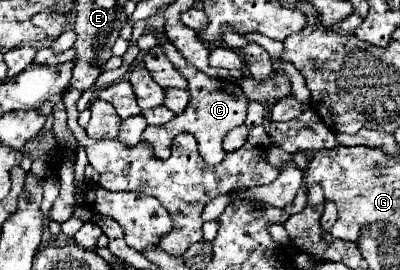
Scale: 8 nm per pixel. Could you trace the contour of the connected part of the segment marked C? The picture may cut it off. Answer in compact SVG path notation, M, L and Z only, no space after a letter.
M159 34L159 38L163 40L163 50L165 50L167 58L187 78L187 82L189 82L187 90L191 94L191 102L189 102L189 106L187 106L187 110L183 114L173 116L173 120L169 120L167 124L163 124L163 126L147 126L141 138L147 140L153 146L153 152L155 152L157 158L167 158L169 156L171 140L177 134L181 134L181 132L189 132L189 134L193 134L197 138L199 152L201 152L203 160L207 164L215 166L227 154L223 150L223 138L225 138L225 134L245 122L247 96L241 92L241 88L233 88L233 86L237 86L235 82L231 82L231 80L219 80L219 78L209 78L203 72L199 72L197 68L193 68L191 64L187 64L185 58L173 48L173 44L167 40L165 34Z

